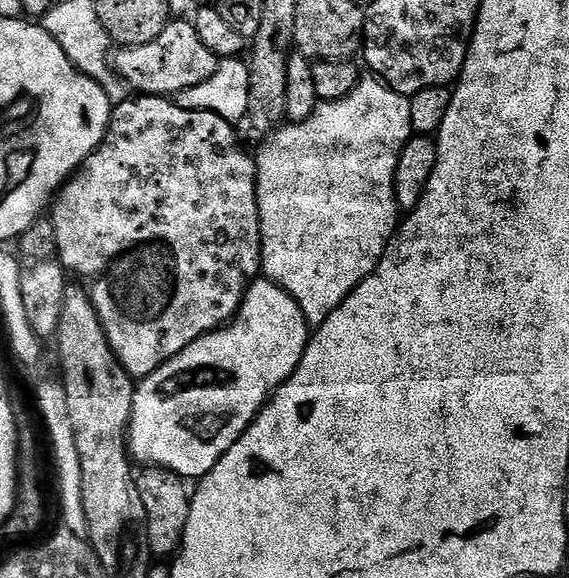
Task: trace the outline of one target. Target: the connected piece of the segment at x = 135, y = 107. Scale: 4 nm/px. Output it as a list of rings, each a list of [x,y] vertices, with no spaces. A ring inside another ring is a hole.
[[[137,94],[135,97],[129,97],[122,100],[121,103],[115,104],[112,108],[112,119],[108,123],[108,131],[104,134],[104,140],[100,142],[100,147],[93,153],[88,160],[83,163],[77,170],[76,174],[60,188],[55,196],[54,202],[50,207],[50,218],[54,225],[54,237],[56,238],[56,255],[58,261],[64,266],[65,272],[77,275],[83,286],[87,288],[88,295],[92,299],[94,309],[98,313],[98,317],[104,326],[106,337],[110,341],[112,351],[118,357],[118,361],[126,369],[126,373],[131,375],[133,380],[139,381],[146,378],[150,373],[154,373],[163,363],[170,361],[178,353],[182,353],[182,349],[186,349],[186,345],[190,345],[194,341],[198,341],[204,335],[209,335],[211,331],[219,331],[231,319],[236,316],[236,310],[240,308],[240,304],[244,302],[244,295],[248,291],[248,286],[256,282],[261,274],[260,265],[260,218],[258,217],[258,197],[256,196],[256,160],[251,154],[244,152],[244,147],[240,144],[240,139],[236,136],[237,128],[231,123],[225,123],[222,117],[218,117],[214,113],[206,113],[205,111],[191,111],[190,109],[182,109],[175,101],[168,97],[158,95],[142,95]]]

